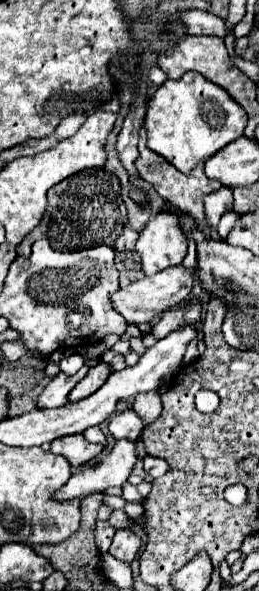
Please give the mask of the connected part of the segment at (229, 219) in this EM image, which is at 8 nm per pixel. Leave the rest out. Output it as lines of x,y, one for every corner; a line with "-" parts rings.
228,211
222,216
216,228
222,240
226,240
226,236
229,234
236,222
240,219
240,217
240,214
237,214
233,211

